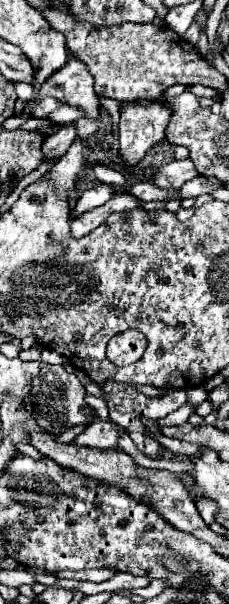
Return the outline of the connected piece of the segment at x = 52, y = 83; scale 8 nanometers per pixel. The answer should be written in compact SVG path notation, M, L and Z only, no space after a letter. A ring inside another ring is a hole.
M70 56L70 60L60 72L52 74L52 78L42 84L40 98L48 96L60 100L62 104L80 108L86 118L98 118L100 114L98 96L94 92L94 80L88 68L80 60L74 60L74 56Z

